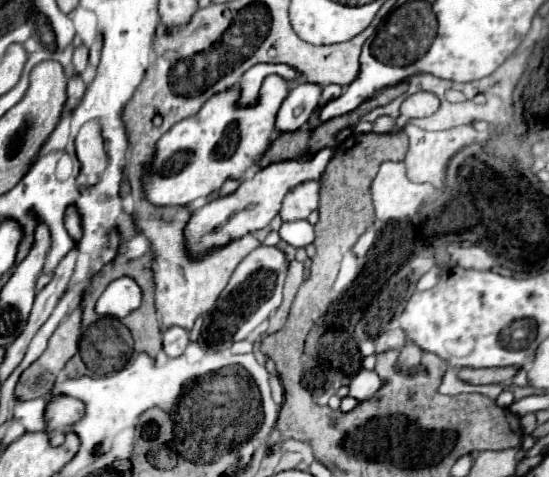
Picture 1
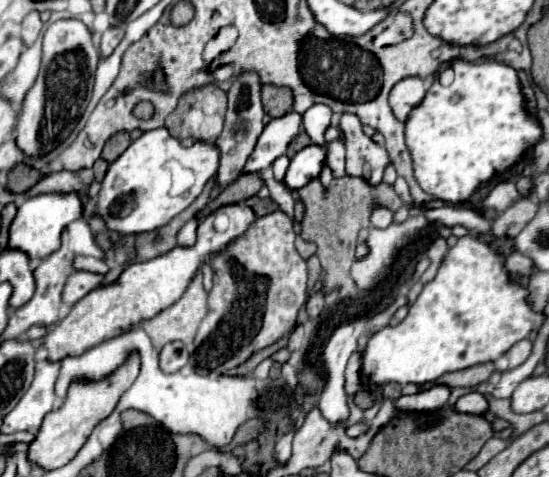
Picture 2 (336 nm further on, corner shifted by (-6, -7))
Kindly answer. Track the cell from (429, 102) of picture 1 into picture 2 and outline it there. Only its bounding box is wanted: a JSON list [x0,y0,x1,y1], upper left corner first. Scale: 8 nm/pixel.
[390,78,426,122]

